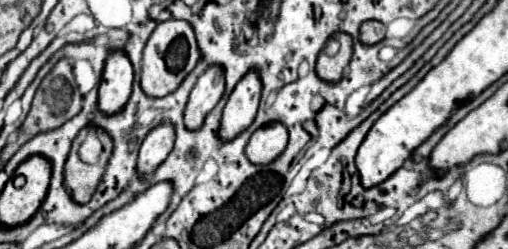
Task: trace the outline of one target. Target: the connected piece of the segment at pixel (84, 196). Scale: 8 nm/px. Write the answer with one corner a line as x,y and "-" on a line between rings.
84,127
74,143
72,143
72,151
70,151
70,157
66,161
66,167
64,167
64,181
66,185
72,189
72,199
78,201
78,203
88,203
90,197
94,195
102,175
104,175
104,169
106,169
106,163
112,155
112,149
114,149
114,143
112,143
112,137
102,129
102,145
104,145
104,151
100,155
100,161
96,165
88,165
84,161
80,161
78,157
78,147
82,145
84,137
88,135
88,129
90,127

